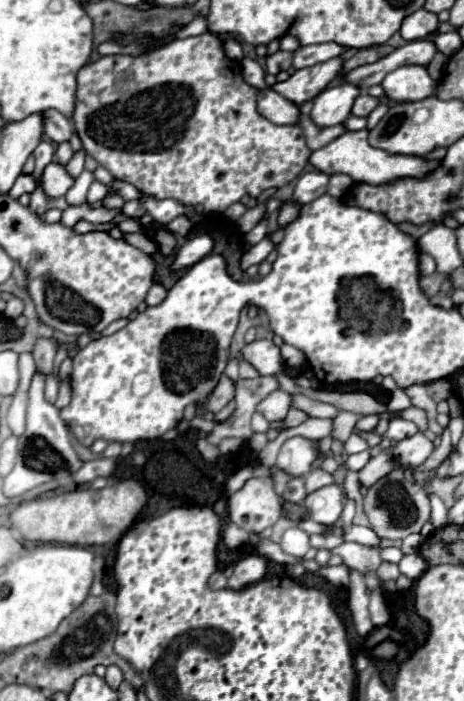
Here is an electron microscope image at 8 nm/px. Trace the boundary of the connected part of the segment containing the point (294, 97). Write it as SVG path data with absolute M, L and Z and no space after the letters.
M334 57L330 61L296 71L288 81L276 83L272 89L276 89L282 97L302 105L304 101L312 101L322 89L328 87L330 81L342 75L342 67L344 67L342 57Z

